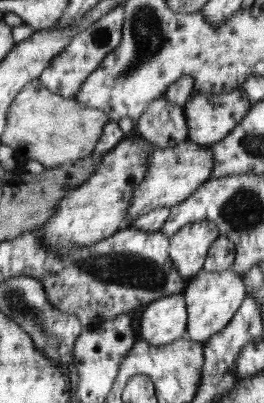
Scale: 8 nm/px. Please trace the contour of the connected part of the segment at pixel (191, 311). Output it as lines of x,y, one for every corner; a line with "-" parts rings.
203,268
197,276
188,279
188,285
183,293
188,307
188,331
185,338
194,342
206,342
215,334
221,332
230,321
234,313
241,308
242,301
248,296
248,287
242,276
232,270
222,272
206,272

